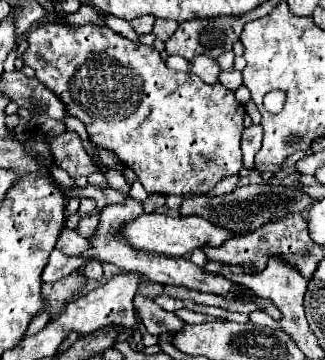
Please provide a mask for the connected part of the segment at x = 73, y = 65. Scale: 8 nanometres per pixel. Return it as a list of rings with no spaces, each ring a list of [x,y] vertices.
[[[46,23],[40,25],[36,31],[28,33],[28,49],[22,55],[24,63],[36,71],[36,79],[44,83],[50,91],[54,91],[58,97],[62,97],[62,103],[66,103],[66,111],[70,111],[70,117],[80,119],[86,125],[86,131],[90,135],[90,141],[106,151],[116,153],[116,157],[130,167],[138,181],[144,185],[148,193],[160,193],[160,195],[186,195],[186,193],[206,193],[210,191],[220,179],[228,175],[236,175],[242,169],[242,151],[240,151],[240,137],[244,131],[244,107],[236,101],[234,91],[224,89],[222,85],[214,83],[208,85],[202,79],[198,79],[192,73],[182,73],[182,71],[172,71],[166,67],[164,59],[154,47],[146,47],[142,43],[132,43],[124,39],[122,35],[114,33],[110,27],[94,27],[94,25],[82,25],[82,27],[68,27],[60,23]]]

